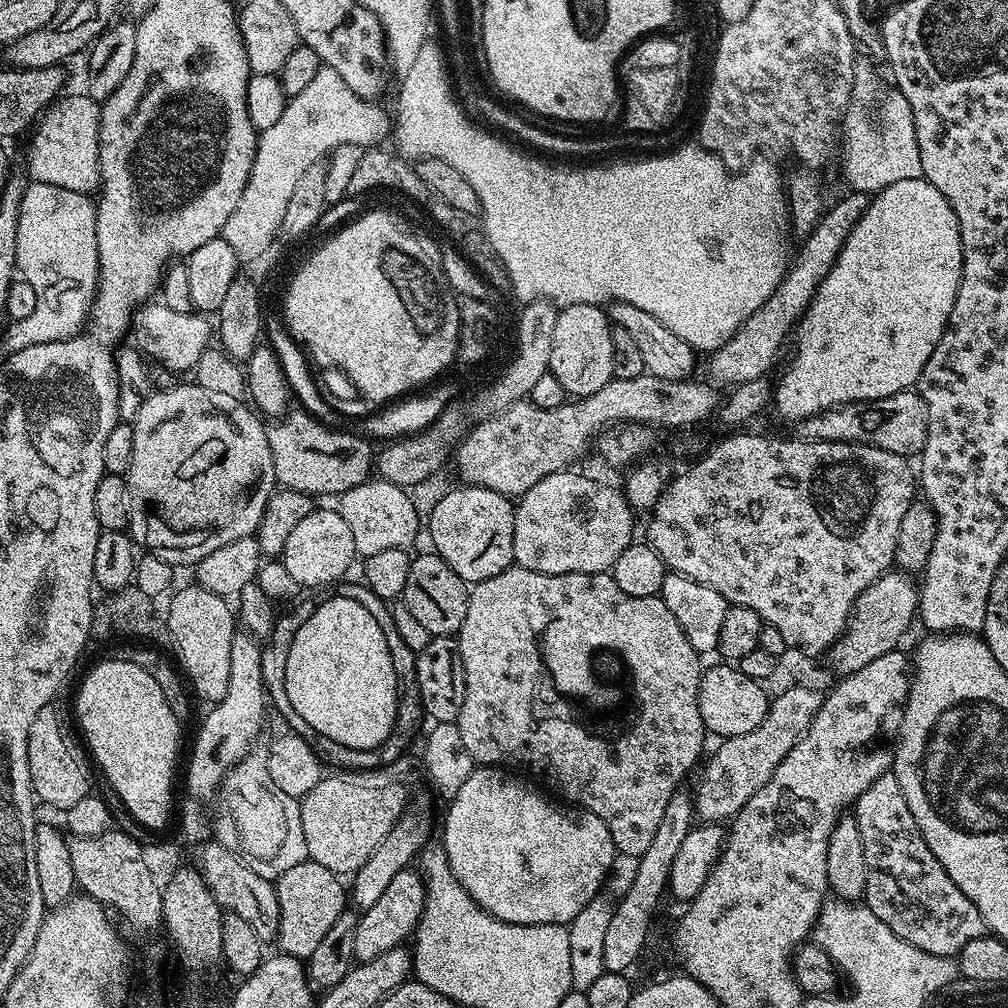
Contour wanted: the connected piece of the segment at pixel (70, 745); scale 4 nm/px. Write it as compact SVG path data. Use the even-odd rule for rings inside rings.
M60 702L47 704L42 706L42 710L38 710L34 718L34 726L30 726L28 735L28 765L32 791L41 805L49 804L52 808L67 810L93 791L93 769L90 767L85 745L81 743L74 731L73 713L69 709L67 712Z

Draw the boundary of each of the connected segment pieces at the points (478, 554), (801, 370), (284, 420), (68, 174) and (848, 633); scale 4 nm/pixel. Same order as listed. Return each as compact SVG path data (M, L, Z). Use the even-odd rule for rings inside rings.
M456 486L426 516L426 532L432 539L436 555L450 565L466 582L494 578L502 570L513 567L514 524L513 501L489 488Z
M923 178L894 182L886 186L881 192L871 197L868 208L862 218L850 230L850 238L842 246L830 274L822 278L822 286L814 294L810 306L804 311L804 316L798 321L794 329L796 345L792 348L792 361L784 368L780 381L774 384L774 408L784 420L799 422L810 418L814 414L824 412L827 408L838 408L841 404L850 404L853 400L877 400L886 398L890 394L907 392L919 381L926 362L930 362L930 354L934 354L934 346L942 338L944 328L948 324L950 314L954 310L954 302L958 294L958 286L962 279L962 246L960 245L960 227L958 218L950 206L950 202L938 190Z
M304 410L289 411L275 421L276 425L268 428L270 454L274 458L276 483L281 489L290 492L303 492L306 496L332 496L350 490L364 483L374 472L374 448L364 436L355 431L341 430L339 427L328 427Z
M87 94L57 99L39 117L28 144L28 172L35 183L95 193L100 186L100 104Z
M889 570L862 590L852 607L847 628L826 653L829 666L840 672L841 677L862 670L862 666L874 662L874 658L882 658L882 654L897 651L896 643L907 634L912 620L914 624L920 607L920 589L917 581L912 580L915 579L907 572Z

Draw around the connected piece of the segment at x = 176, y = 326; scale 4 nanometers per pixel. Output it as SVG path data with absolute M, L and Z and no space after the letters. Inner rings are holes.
M149 302L136 309L130 328L133 333L136 331L135 347L149 361L157 360L160 368L168 368L171 372L183 374L191 373L198 358L202 358L204 351L210 347L208 335L213 335L214 328L211 323L208 325L208 320L207 315L197 314L192 310L179 312L170 310L170 306L163 302Z

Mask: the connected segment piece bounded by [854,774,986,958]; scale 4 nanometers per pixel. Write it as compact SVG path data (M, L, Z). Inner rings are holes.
M894 775L879 776L861 796L856 799L854 815L858 822L858 830L862 834L862 846L866 850L866 890L863 899L866 906L875 916L882 918L898 938L910 942L910 946L918 946L918 950L926 950L926 954L935 956L959 957L962 946L966 942L974 942L974 938L986 935L984 919L978 914L978 906L954 886L950 874L942 870L942 862L934 858L934 850L926 846L922 834L918 830L918 822L914 822L914 814L910 814L910 806L906 806L906 797L902 794L902 786L898 786L898 778Z

